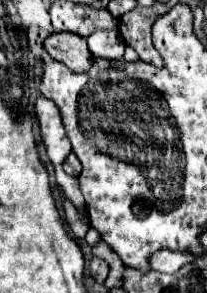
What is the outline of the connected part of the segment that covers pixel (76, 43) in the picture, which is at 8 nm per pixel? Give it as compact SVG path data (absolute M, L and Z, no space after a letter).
M51 34L43 46L51 58L63 62L71 72L87 72L91 68L93 56L87 50L87 42L77 34Z

